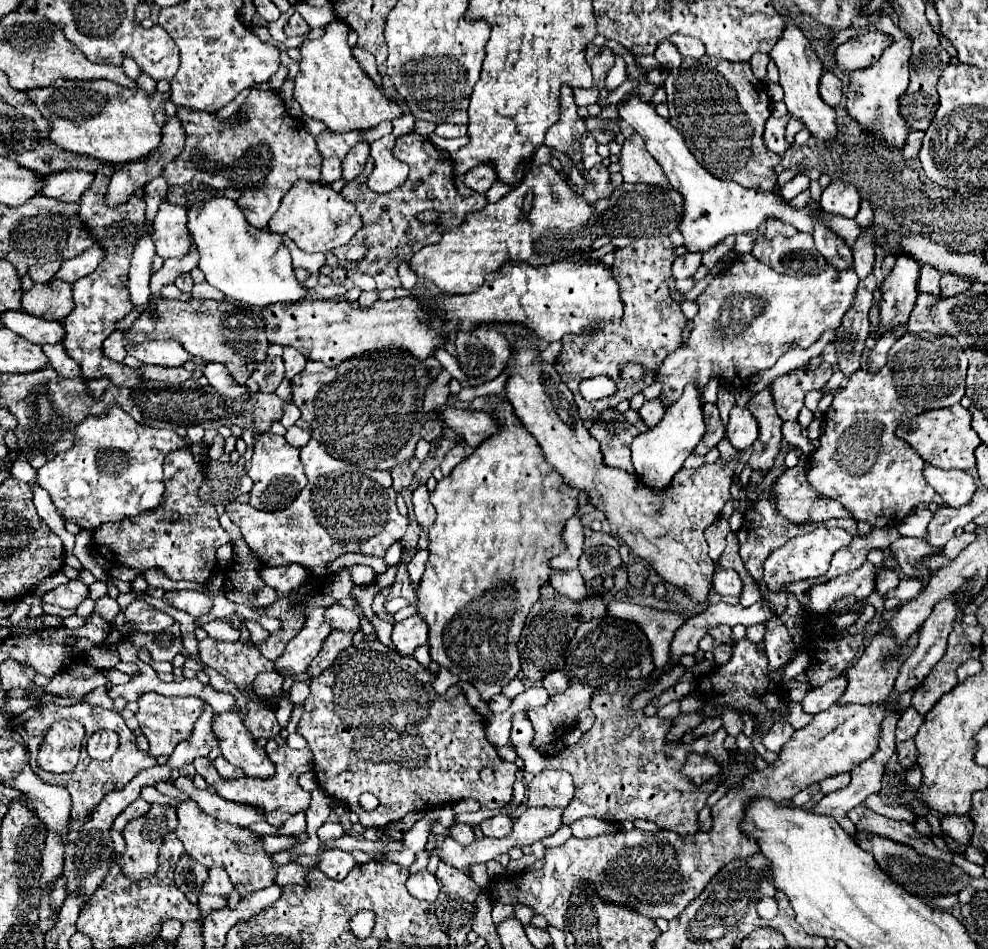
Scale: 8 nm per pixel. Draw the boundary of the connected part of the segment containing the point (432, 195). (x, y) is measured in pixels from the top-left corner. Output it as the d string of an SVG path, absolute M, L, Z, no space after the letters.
M418 132L404 134L404 136L396 138L396 146L392 150L392 154L412 168L406 184L402 184L400 188L396 188L392 192L386 192L386 194L376 194L372 190L368 190L366 176L372 170L372 158L368 158L368 162L364 166L364 172L356 180L348 182L344 186L344 190L340 192L346 200L356 204L356 208L360 210L364 226L352 238L350 244L362 244L364 248L368 248L366 256L360 262L352 264L352 262L346 260L346 250L348 250L346 246L336 248L334 254L342 262L344 268L352 268L352 270L360 270L364 274L370 274L374 280L394 280L394 286L400 286L398 266L404 262L404 256L412 250L414 242L428 238L436 230L434 224L420 222L416 218L418 212L440 210L443 226L447 230L452 230L458 227L458 224L462 224L462 220L468 214L474 214L474 212L482 210L488 202L486 202L484 194L472 194L469 197L464 197L458 193L454 182L452 182L454 180L454 162L450 158L450 154L438 150L428 140L428 136L422 136Z

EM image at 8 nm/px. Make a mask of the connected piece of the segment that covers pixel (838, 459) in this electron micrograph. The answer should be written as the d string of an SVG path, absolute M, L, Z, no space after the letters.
M904 334L888 352L888 362L878 372L858 370L850 376L846 388L834 396L832 406L824 416L824 432L818 438L818 448L810 458L810 470L806 474L808 484L824 500L838 500L844 508L850 510L856 522L868 522L872 528L900 526L902 520L920 504L920 502L940 502L940 496L924 480L922 468L926 462L912 450L912 446L896 436L896 428L902 424L904 416L918 416L934 408L948 408L962 400L966 394L966 368L968 358L954 338L938 334Z

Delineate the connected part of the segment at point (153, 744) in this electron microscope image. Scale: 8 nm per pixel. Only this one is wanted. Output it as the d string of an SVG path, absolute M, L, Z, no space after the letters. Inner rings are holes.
M144 692L138 698L138 722L140 722L140 730L142 734L148 738L150 742L150 754L152 756L170 756L176 748L178 742L186 740L192 734L194 722L198 720L204 702L196 696L186 696L186 698L168 698L156 692Z

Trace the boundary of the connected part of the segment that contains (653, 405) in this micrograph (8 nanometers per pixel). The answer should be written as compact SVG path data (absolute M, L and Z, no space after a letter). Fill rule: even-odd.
M652 398L652 400L646 400L638 412L640 412L642 420L652 428L652 426L656 426L662 420L666 410L668 410L666 402L662 402L660 398Z

